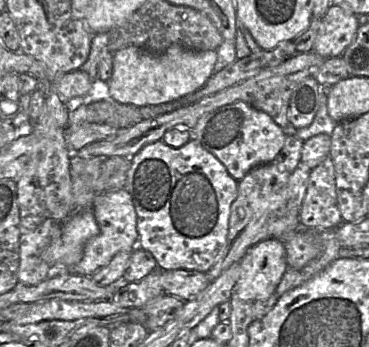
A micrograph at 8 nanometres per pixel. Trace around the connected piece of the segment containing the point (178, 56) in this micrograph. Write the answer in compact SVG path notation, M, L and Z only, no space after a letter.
M172 45L163 52L155 53L136 46L128 46L113 53L113 73L108 82L109 93L116 102L134 106L181 101L205 85L214 73L217 59L216 50L196 51L180 45Z

